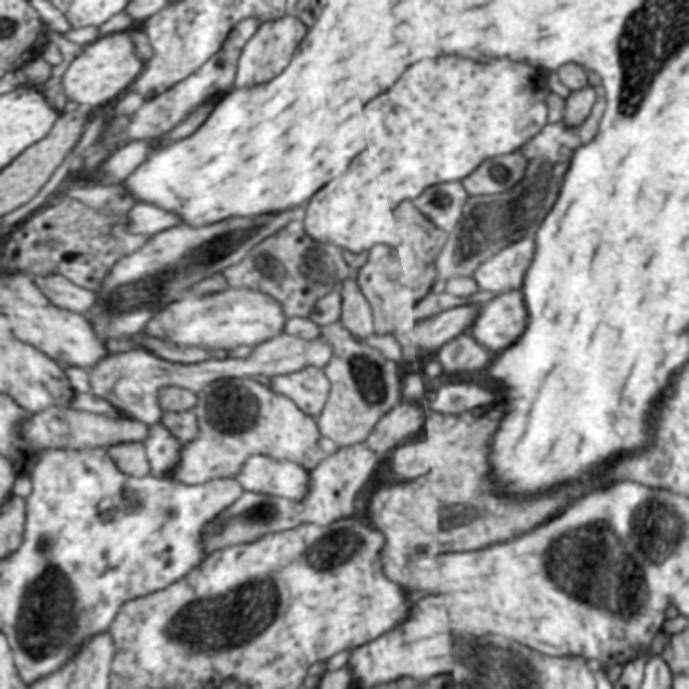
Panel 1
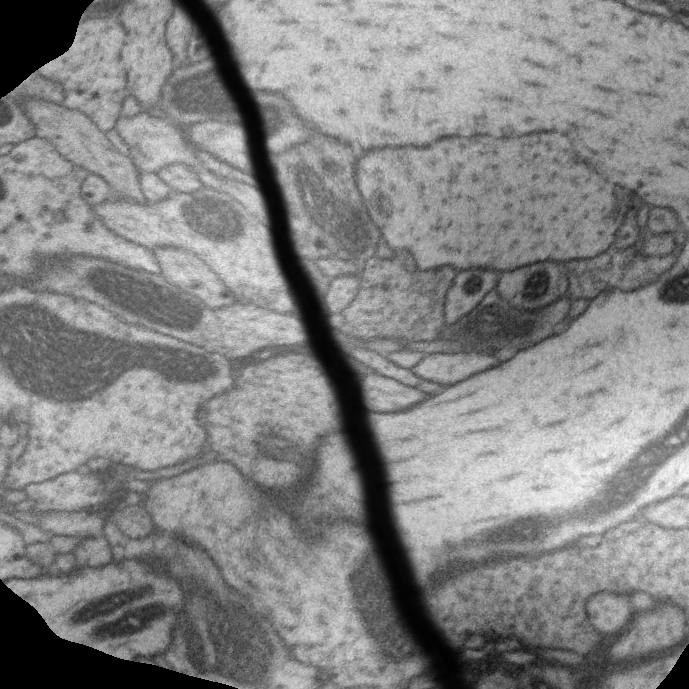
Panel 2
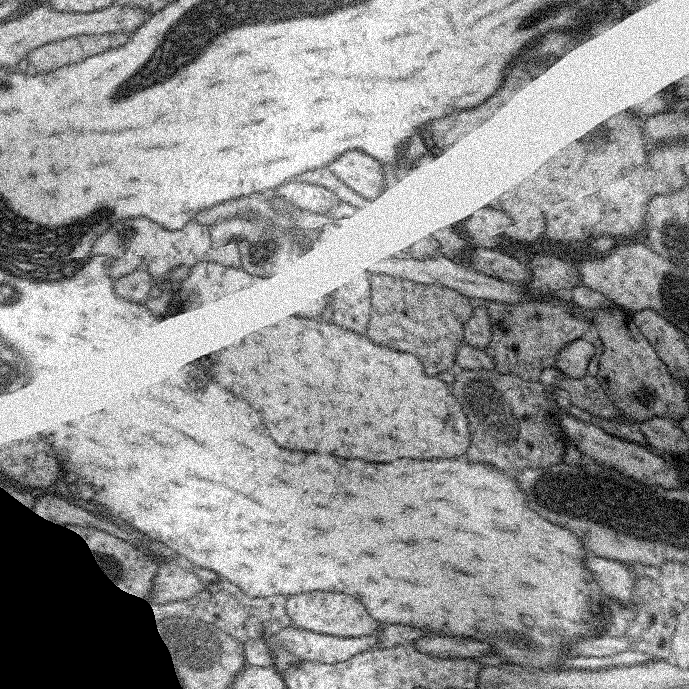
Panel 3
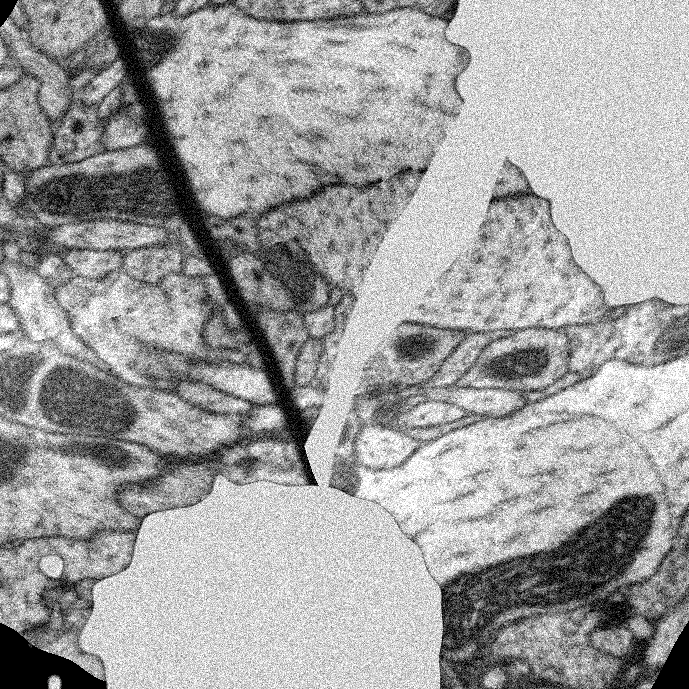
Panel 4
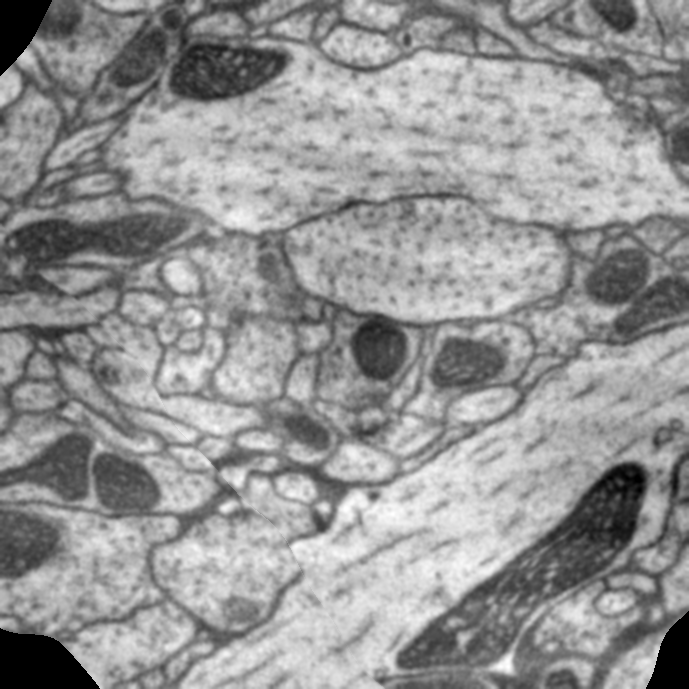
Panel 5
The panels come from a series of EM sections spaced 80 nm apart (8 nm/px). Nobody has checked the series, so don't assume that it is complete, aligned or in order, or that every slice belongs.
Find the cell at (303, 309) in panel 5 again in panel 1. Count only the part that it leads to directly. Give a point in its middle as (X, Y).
(289, 267)

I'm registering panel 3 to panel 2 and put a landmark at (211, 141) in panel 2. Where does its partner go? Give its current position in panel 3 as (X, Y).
(640, 465)

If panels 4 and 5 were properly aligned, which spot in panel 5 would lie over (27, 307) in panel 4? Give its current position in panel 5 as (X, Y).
(75, 385)

